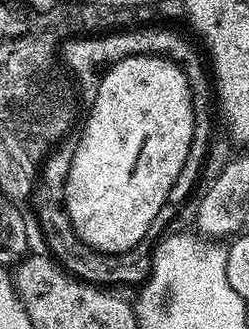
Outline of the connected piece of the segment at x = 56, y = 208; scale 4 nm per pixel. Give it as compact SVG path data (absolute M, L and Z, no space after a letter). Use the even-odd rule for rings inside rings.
M143 26L140 30L131 29L119 28L114 31L116 34L113 34L114 32L95 32L89 36L92 38L71 38L67 43L64 41L61 46L63 62L71 69L72 76L79 81L80 88L87 93L87 96L94 96L101 80L107 75L109 68L113 68L113 64L117 64L129 56L157 54L161 58L171 59L183 69L195 99L195 127L189 156L185 160L185 168L181 168L181 176L177 176L167 197L170 204L161 208L157 220L153 220L153 224L149 224L149 232L145 232L145 236L141 236L141 240L133 248L120 254L106 254L100 250L94 250L77 236L63 204L65 184L75 155L75 142L71 140L60 141L44 158L38 173L38 181L29 199L29 206L35 209L35 222L39 225L40 232L43 233L44 244L47 245L46 253L54 258L72 278L78 278L81 282L90 282L92 286L100 288L135 285L138 287L151 277L151 259L155 257L157 243L168 233L167 221L175 214L173 206L181 205L190 196L191 189L198 184L199 173L203 170L203 161L207 158L207 145L211 142L213 86L209 81L204 59L203 62L199 59L194 44L185 35L178 34L175 30L166 30L163 26ZM203 66L205 71L203 71Z

